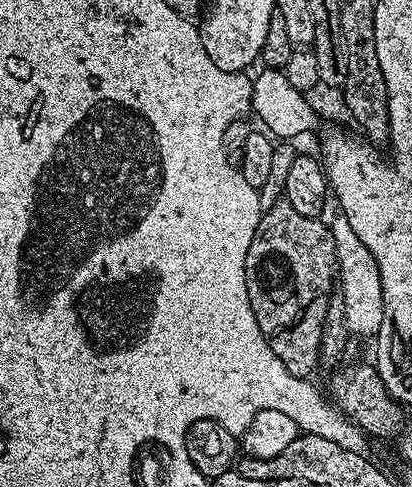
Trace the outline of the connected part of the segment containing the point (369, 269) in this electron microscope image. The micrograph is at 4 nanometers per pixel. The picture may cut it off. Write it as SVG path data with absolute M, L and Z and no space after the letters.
M335 217L330 226L337 249L338 287L345 303L346 329L351 336L371 338L377 334L380 323L383 322L383 284L380 281L380 271L371 251L357 238L346 217Z

